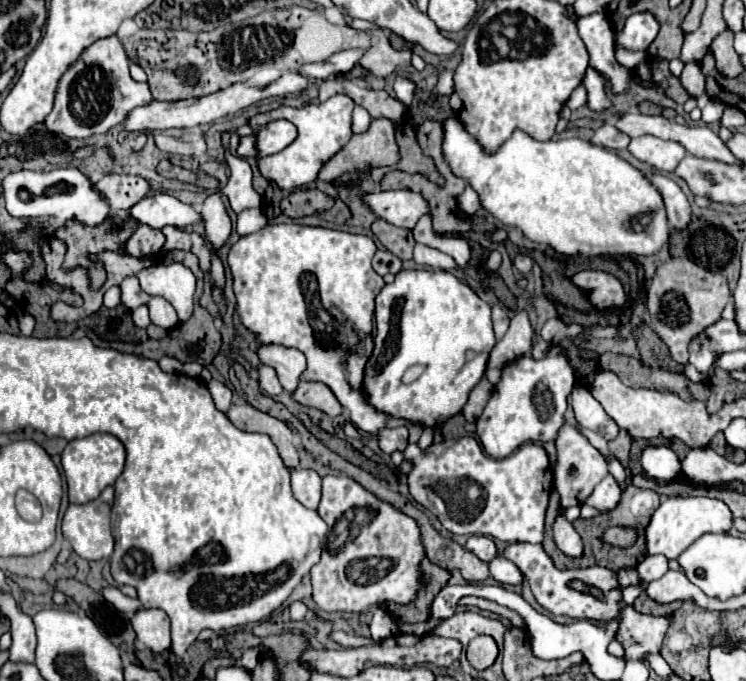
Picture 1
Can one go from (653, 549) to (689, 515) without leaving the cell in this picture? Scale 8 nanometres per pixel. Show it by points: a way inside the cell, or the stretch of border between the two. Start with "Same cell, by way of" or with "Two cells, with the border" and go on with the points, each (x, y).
Same cell, by way of (664, 543), (690, 516)

